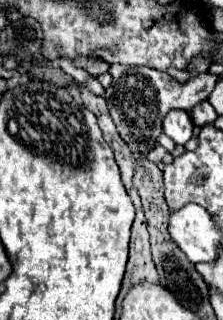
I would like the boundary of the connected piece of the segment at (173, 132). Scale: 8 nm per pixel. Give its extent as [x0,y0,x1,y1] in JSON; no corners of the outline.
[164,109,192,145]

